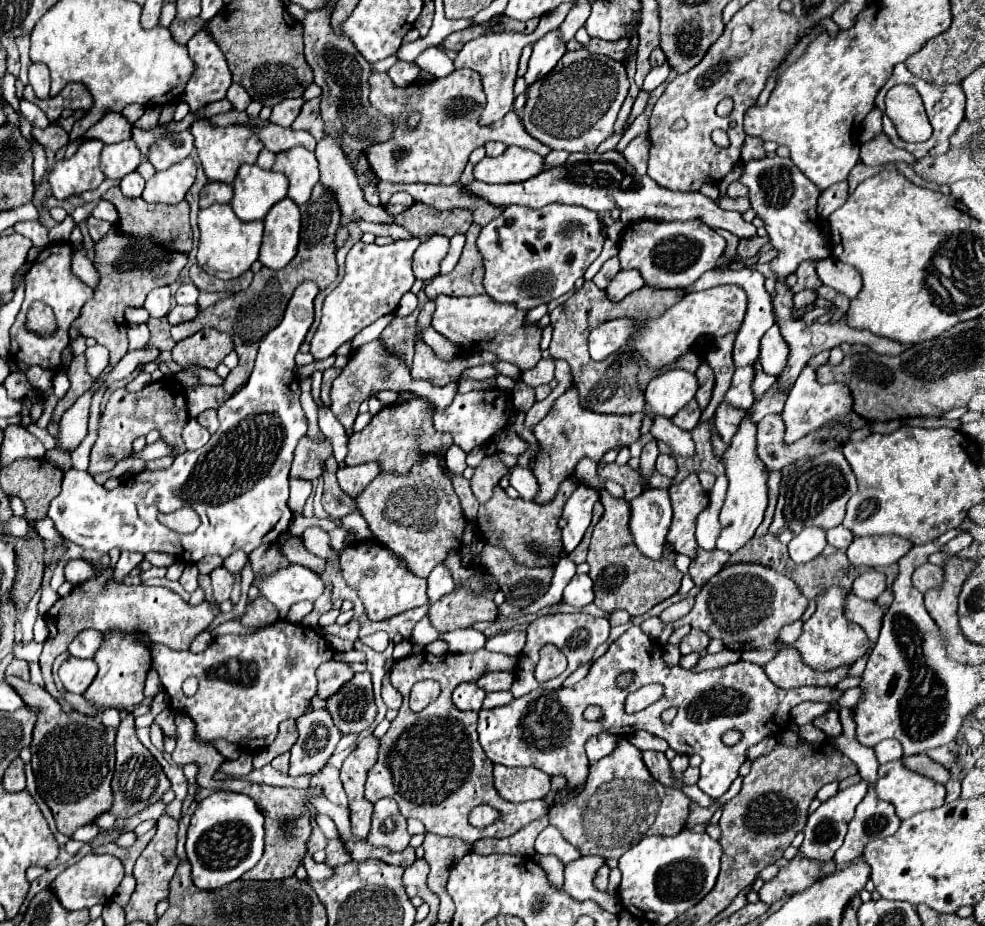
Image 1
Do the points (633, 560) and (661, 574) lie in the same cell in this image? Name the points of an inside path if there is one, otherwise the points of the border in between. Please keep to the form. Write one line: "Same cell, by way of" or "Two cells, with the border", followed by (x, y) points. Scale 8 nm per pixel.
Same cell, by way of (659, 576)

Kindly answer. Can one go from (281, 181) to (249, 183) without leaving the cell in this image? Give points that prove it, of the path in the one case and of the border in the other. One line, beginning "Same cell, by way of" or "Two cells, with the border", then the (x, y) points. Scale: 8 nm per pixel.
Same cell, by way of (265, 177)

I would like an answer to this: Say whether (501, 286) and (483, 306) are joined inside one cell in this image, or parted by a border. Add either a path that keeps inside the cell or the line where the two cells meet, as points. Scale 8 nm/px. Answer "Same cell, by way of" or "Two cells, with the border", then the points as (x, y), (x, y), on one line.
Two cells, with the border (485, 293), (488, 293), (489, 297), (491, 297), (493, 301), (501, 303), (513, 303), (513, 305), (516, 305), (518, 308), (529, 310)

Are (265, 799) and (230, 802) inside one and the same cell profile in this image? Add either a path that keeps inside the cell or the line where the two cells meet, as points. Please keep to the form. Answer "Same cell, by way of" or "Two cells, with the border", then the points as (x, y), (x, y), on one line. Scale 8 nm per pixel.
Two cells, with the border (234, 792), (244, 793), (252, 798), (265, 818), (263, 825), (265, 830), (263, 856), (256, 864), (256, 867), (248, 870), (241, 879)

